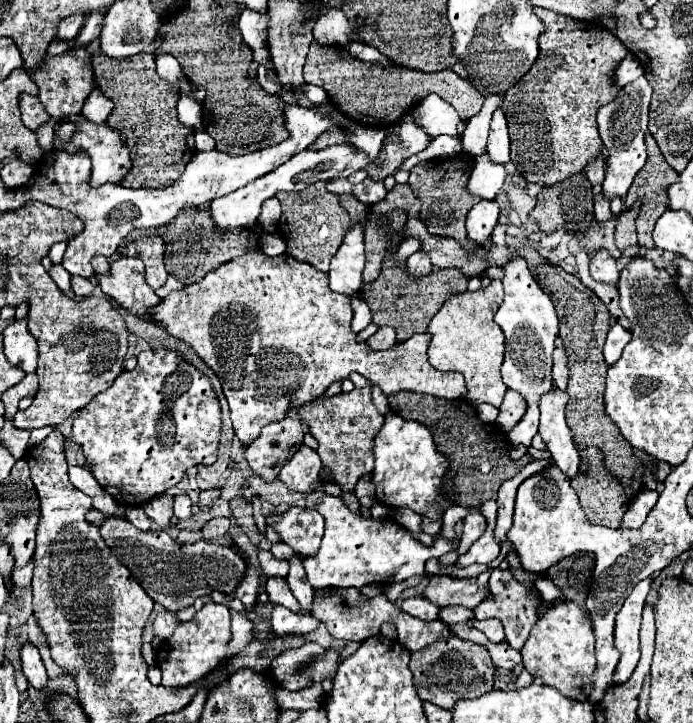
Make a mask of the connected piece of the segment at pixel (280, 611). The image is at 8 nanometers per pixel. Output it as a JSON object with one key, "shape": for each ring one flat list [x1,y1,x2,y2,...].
{"shape":[[274,606,270,622,274,634,310,634,320,624,310,614,298,614,284,606]]}

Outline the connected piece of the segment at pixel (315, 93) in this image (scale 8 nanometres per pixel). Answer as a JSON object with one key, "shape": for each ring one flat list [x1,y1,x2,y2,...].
{"shape":[[307,84,304,87,304,92,310,102,316,102,316,104,332,104,330,98,328,98,328,92,324,88,320,88,320,86]]}

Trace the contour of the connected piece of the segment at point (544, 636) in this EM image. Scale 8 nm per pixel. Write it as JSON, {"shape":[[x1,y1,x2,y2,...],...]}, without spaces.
{"shape":[[560,602,548,608,548,612,534,624,520,652,526,670,534,678,540,678,544,684,552,684,572,700,588,700,596,666,594,632,586,614,574,602]]}

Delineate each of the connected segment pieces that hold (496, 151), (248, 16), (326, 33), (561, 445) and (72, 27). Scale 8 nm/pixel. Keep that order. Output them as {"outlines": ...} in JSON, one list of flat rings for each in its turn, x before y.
{"outlines":[[[498,108,492,114,492,126,490,126,490,138,488,138,488,148,486,156,494,164,506,164,510,160,510,140,508,140,508,128,506,128,506,118,504,112]],[[244,10,240,16,240,32,244,42,252,50,252,66,248,68,248,78,258,80,258,66,268,67,271,60,268,42,266,42,266,30,268,30,268,16,260,16,258,12]],[[328,10,314,22,314,38,320,44,346,44,356,38,356,24,348,22,342,10]],[[552,390,540,398,540,436,552,454,556,466,572,480,578,474,580,456,576,442,572,442,572,434,564,420,564,408,568,402,568,394,564,390]],[[76,14,76,16,70,16,70,18,60,20,58,32,56,32,56,40,72,42,72,40,76,38,76,34,80,32,82,24,84,24,84,16,82,16,82,14]]]}

